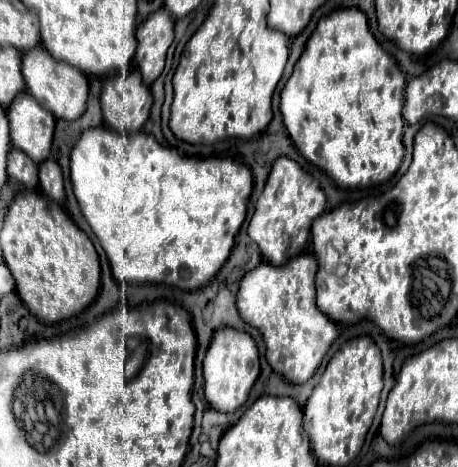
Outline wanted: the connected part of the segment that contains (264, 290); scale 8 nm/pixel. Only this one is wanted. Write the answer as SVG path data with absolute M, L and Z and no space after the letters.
M315 255L293 257L287 265L279 267L263 261L243 275L237 293L239 315L245 323L261 331L271 369L295 385L311 379L331 343L337 339L337 325L315 305L315 273Z

